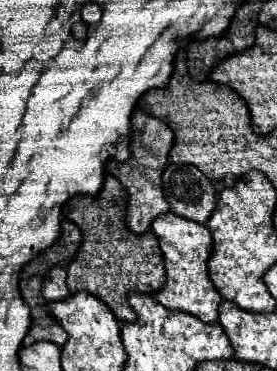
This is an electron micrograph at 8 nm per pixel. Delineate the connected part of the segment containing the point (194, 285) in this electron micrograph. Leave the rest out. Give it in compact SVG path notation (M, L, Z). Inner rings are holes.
M173 212L161 214L153 222L153 232L157 234L161 242L161 250L165 256L165 268L167 268L167 284L161 288L155 298L169 310L189 312L197 316L205 324L219 322L219 302L223 300L219 292L215 290L211 278L209 278L209 254L213 250L213 238L207 226L195 224L191 220L183 220L181 216L175 216Z

